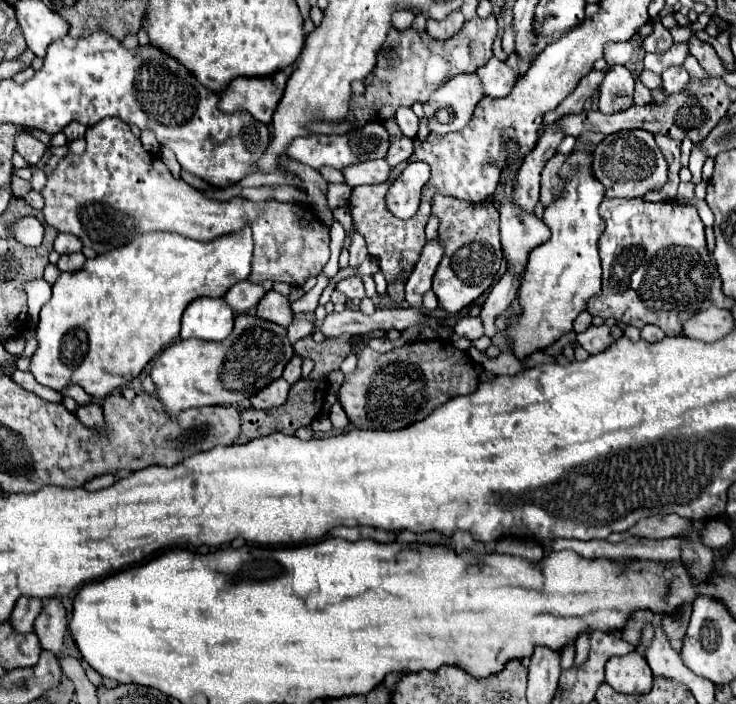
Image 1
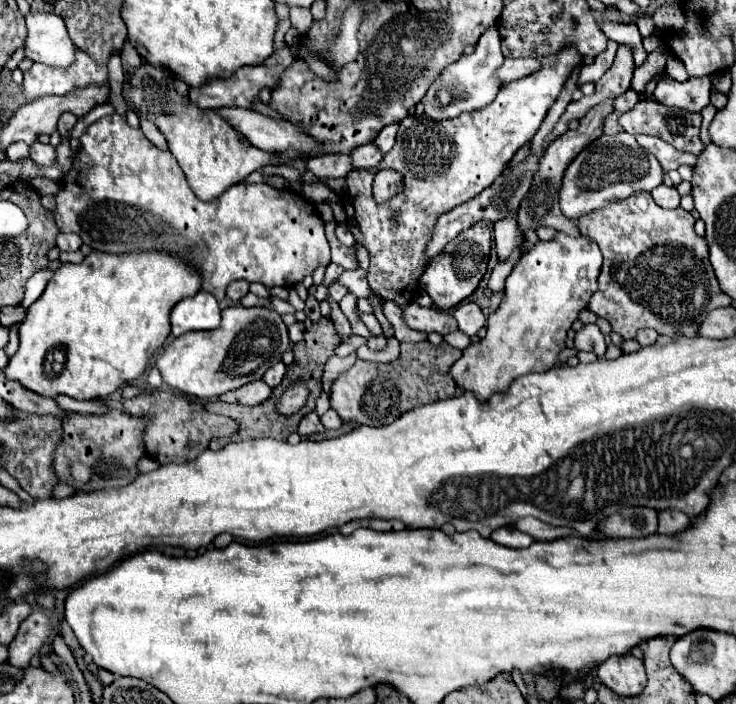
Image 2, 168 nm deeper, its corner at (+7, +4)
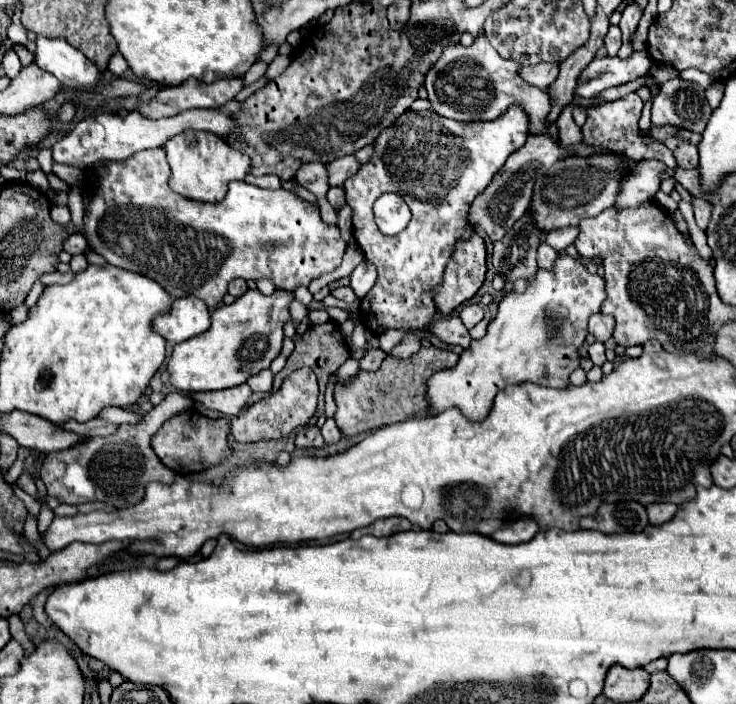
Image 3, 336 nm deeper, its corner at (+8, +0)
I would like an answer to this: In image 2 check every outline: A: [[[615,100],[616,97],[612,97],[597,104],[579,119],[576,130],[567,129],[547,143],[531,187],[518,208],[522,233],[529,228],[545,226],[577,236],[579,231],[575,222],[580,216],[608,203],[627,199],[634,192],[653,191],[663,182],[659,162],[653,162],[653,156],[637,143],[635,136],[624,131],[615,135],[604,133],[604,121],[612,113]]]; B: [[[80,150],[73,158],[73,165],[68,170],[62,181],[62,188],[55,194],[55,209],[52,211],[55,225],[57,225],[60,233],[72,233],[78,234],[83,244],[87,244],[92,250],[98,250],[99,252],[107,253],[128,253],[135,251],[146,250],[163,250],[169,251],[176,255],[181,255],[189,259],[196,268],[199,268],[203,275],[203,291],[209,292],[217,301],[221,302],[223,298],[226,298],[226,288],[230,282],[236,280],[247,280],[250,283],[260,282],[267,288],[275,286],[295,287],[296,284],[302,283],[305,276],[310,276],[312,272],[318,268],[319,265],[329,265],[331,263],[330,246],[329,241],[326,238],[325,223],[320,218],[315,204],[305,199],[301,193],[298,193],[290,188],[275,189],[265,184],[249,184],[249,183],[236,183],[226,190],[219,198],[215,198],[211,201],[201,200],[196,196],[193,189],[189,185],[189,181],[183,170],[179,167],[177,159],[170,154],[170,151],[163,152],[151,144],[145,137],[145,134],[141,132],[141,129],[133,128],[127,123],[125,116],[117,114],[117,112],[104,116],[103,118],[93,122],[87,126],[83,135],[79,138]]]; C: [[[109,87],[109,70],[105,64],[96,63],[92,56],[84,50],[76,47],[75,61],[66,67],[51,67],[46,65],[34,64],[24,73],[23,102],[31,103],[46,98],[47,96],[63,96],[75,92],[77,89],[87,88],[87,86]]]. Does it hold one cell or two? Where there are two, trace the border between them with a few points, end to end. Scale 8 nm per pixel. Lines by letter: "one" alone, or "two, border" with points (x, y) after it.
A: two, border (604, 133), (593, 139), (563, 172), (559, 207), (562, 213), (574, 222)
B: one
C: one

